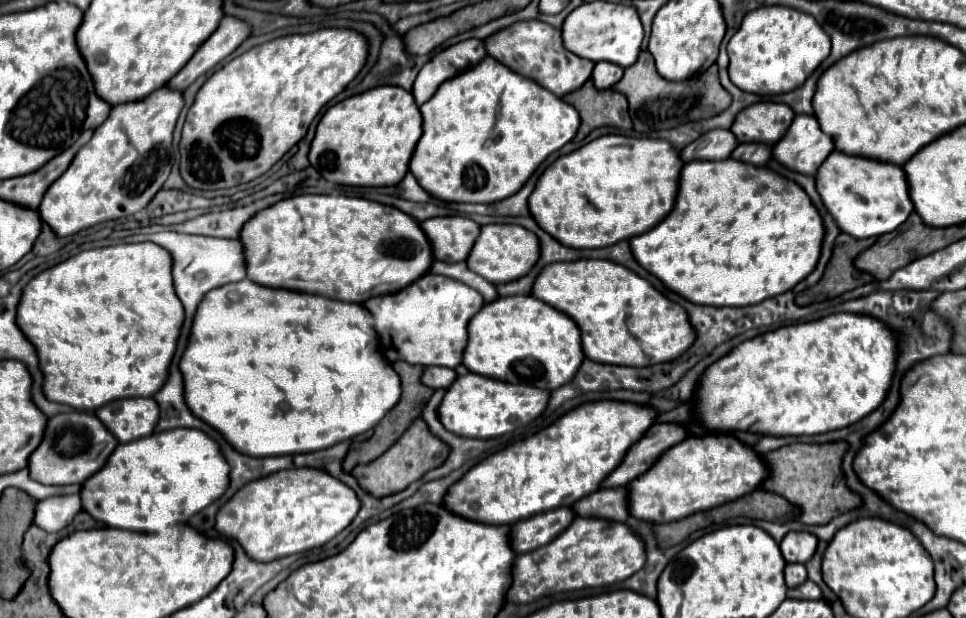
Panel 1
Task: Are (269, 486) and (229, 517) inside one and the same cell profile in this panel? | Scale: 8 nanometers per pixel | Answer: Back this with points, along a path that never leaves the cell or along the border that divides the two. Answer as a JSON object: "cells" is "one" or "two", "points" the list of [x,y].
{"cells":"one","points":[[240,509],[237,523]]}

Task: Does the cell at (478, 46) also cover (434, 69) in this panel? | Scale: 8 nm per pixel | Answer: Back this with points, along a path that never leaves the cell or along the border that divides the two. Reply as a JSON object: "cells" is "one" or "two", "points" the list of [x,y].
{"cells":"one","points":[[475,43]]}

